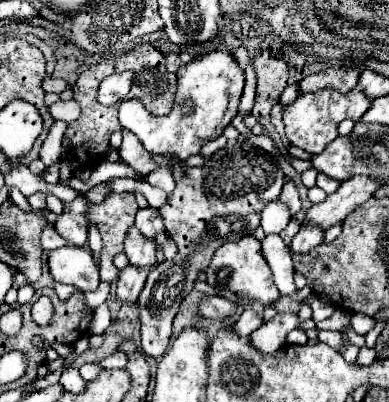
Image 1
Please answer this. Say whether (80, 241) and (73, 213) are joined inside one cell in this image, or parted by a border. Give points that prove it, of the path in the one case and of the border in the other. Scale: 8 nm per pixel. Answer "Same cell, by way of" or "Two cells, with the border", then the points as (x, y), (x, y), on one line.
Same cell, by way of (77, 236)

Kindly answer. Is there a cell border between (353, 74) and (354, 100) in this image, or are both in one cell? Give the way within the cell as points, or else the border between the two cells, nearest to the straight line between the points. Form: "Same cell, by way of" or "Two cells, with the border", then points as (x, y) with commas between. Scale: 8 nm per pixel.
Two cells, with the border (301, 94), (319, 91), (320, 89), (335, 89), (340, 93), (348, 93), (348, 91), (351, 91), (355, 86), (358, 85)

